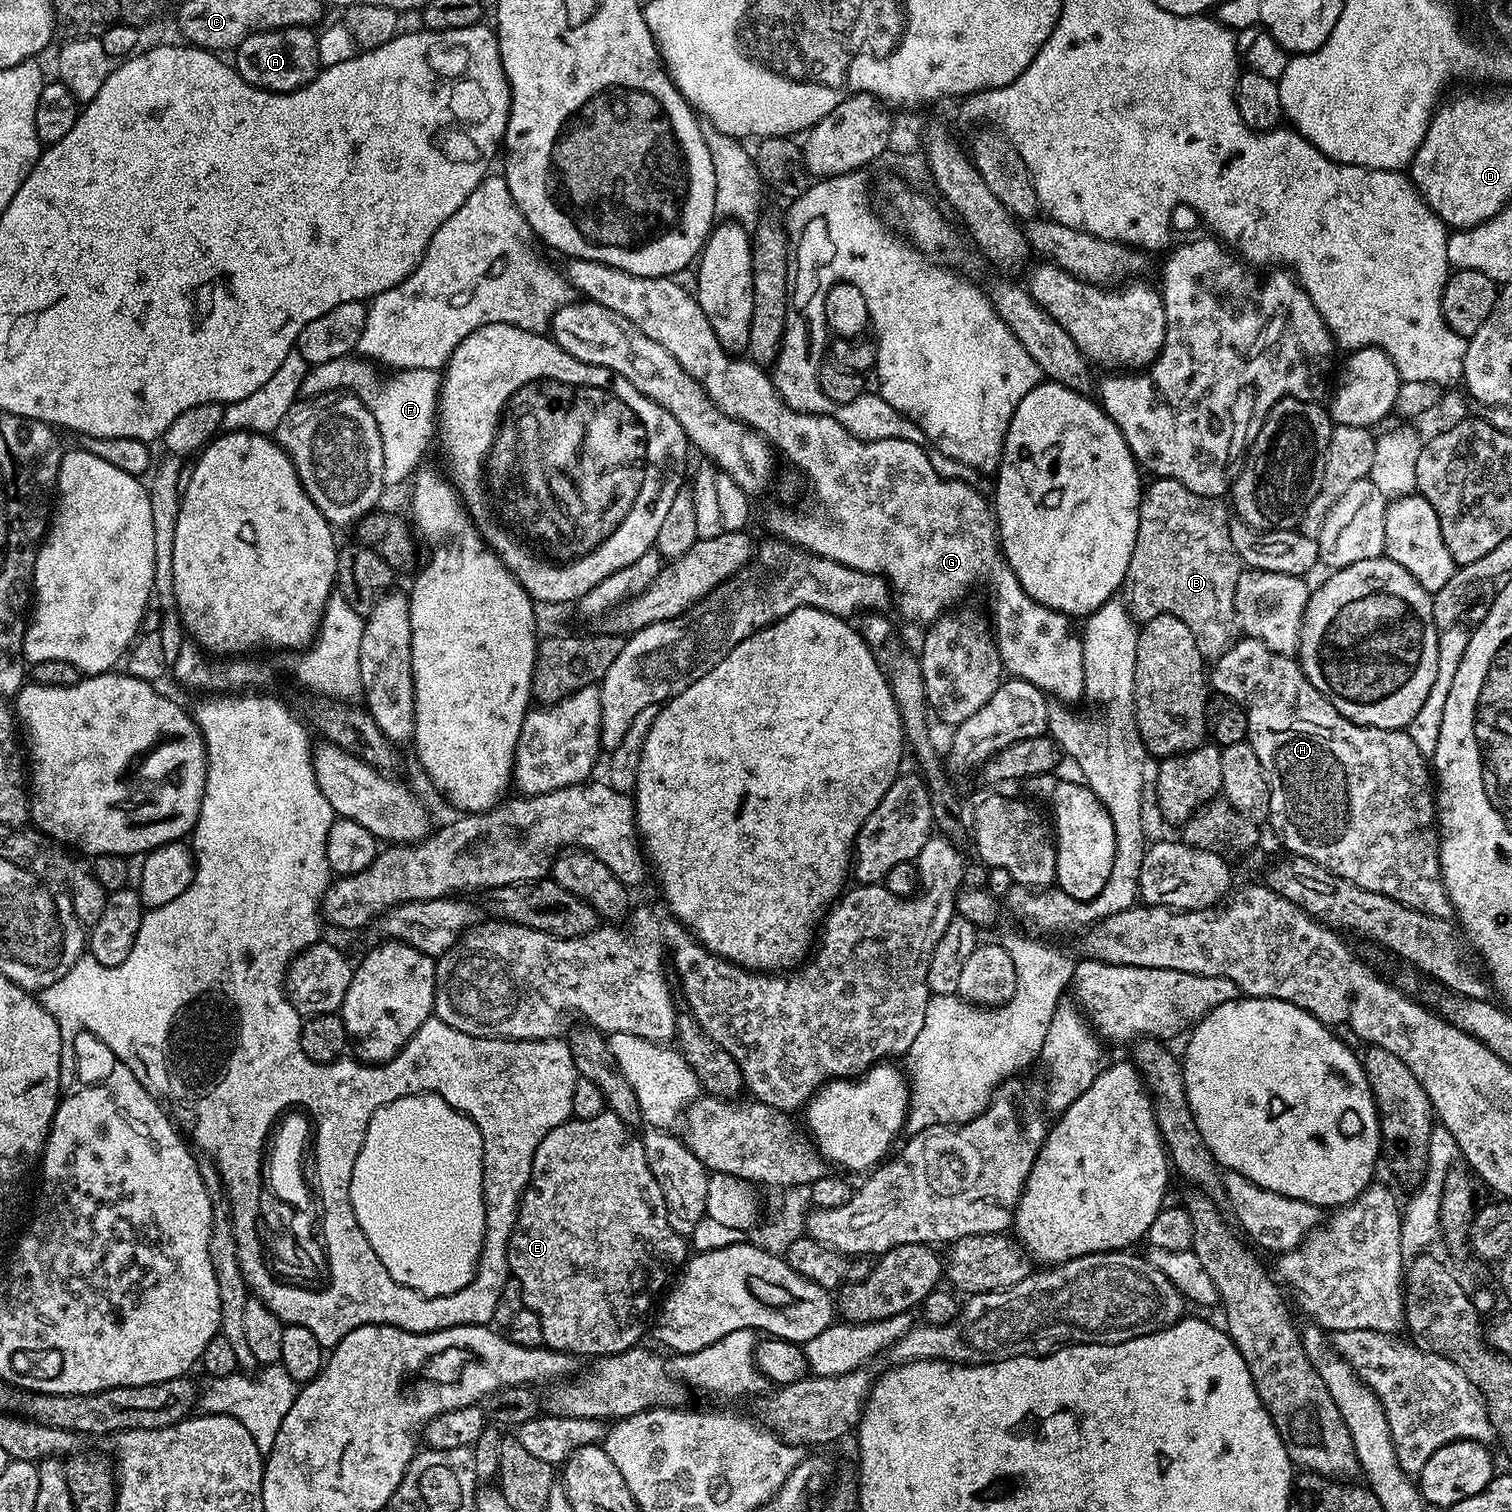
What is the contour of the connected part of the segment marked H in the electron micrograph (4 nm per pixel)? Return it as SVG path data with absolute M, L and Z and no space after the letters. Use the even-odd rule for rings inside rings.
M1247 638L1237 639L1230 650L1215 657L1210 668L1210 684L1221 696L1228 696L1244 707L1248 719L1247 743L1252 745L1254 754L1258 754L1258 762L1262 762L1264 775L1268 777L1268 814L1267 823L1272 823L1276 836L1288 847L1293 856L1304 856L1313 860L1318 866L1330 870L1338 878L1346 878L1346 882L1354 882L1354 886L1362 886L1362 890L1374 890L1374 894L1386 894L1386 898L1394 898L1406 906L1443 920L1453 915L1452 903L1444 889L1440 873L1440 842L1436 822L1436 802L1434 784L1430 779L1429 761L1420 753L1418 746L1410 742L1407 731L1399 728L1367 728L1346 719L1325 698L1319 690L1306 678L1303 668L1293 657L1272 652L1262 642Z

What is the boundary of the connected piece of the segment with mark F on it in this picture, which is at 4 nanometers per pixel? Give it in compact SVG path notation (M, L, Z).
M349 354L342 358L334 358L330 362L311 365L300 387L300 396L311 398L313 396L321 396L327 392L347 390L368 407L370 414L376 419L378 434L382 438L382 478L384 479L384 486L385 489L392 490L392 488L398 487L399 484L405 483L404 485L407 485L415 477L418 469L421 467L420 459L423 458L424 451L428 448L428 443L431 440L433 443L434 431L438 426L438 405L440 402L440 382L442 376L434 368L430 370L405 368L389 375L392 377L383 384L375 370L377 371L367 359L361 358L356 354Z

